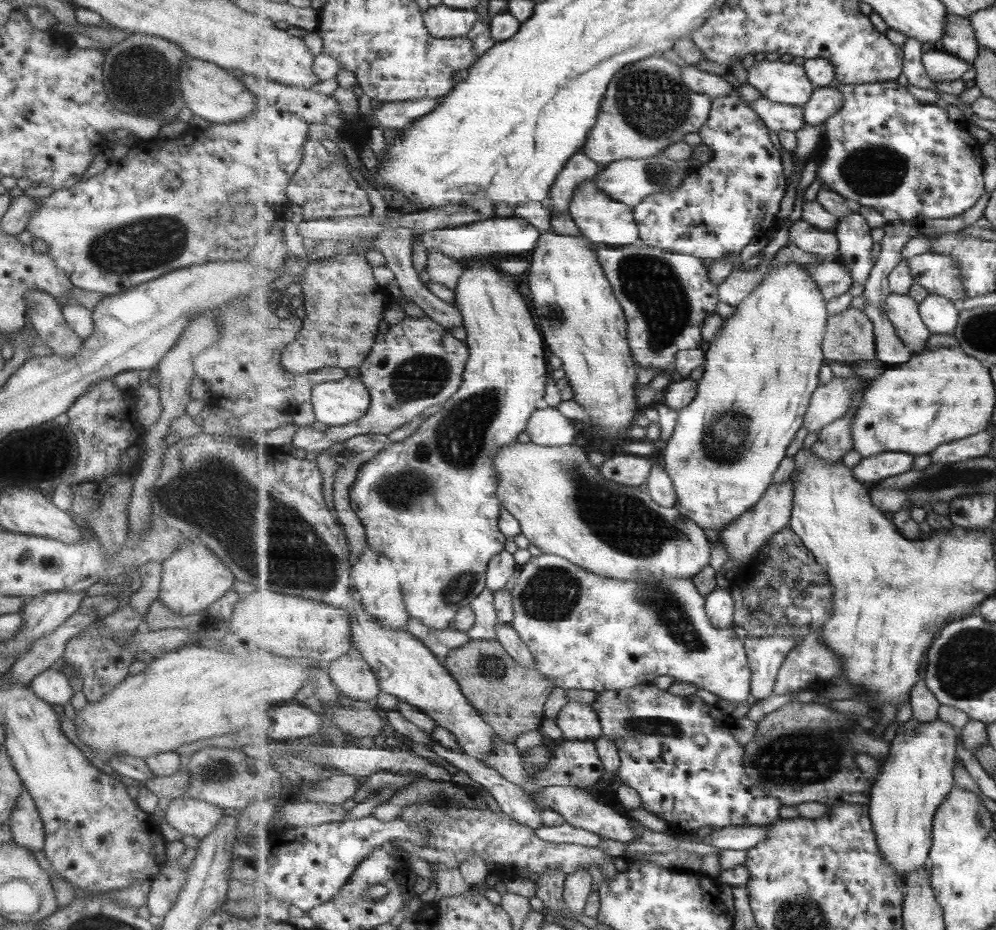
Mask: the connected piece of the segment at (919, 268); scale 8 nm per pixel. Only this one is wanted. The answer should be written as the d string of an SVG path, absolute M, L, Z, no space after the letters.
M928 252L908 259L917 284L956 303L966 298L960 264L951 256Z

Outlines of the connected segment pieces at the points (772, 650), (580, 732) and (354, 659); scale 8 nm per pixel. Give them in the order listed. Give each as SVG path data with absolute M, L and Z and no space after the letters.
M801 636L745 637L752 670L752 696L757 701L774 694L781 665L801 641Z
M567 702L561 710L558 712L558 719L556 725L562 731L562 738L567 740L583 740L583 741L595 741L603 736L603 726L599 715L596 710L593 710L592 705L581 704L574 702Z
M353 651L331 662L326 669L337 690L353 700L375 702L382 691L375 671Z

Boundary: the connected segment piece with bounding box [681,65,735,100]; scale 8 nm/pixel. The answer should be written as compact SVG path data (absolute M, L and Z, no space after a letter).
M685 65L681 69L687 88L697 91L697 94L707 95L711 100L723 98L735 92L734 86L722 76L699 70L694 65Z

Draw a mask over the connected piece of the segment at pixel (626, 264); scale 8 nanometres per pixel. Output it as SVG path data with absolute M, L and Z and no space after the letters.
M645 243L617 248L592 244L626 312L629 344L635 362L641 368L654 370L653 376L661 370L671 372L680 350L699 348L704 340L705 321L717 313L720 304L719 285L713 284L707 276L704 258L669 252Z

